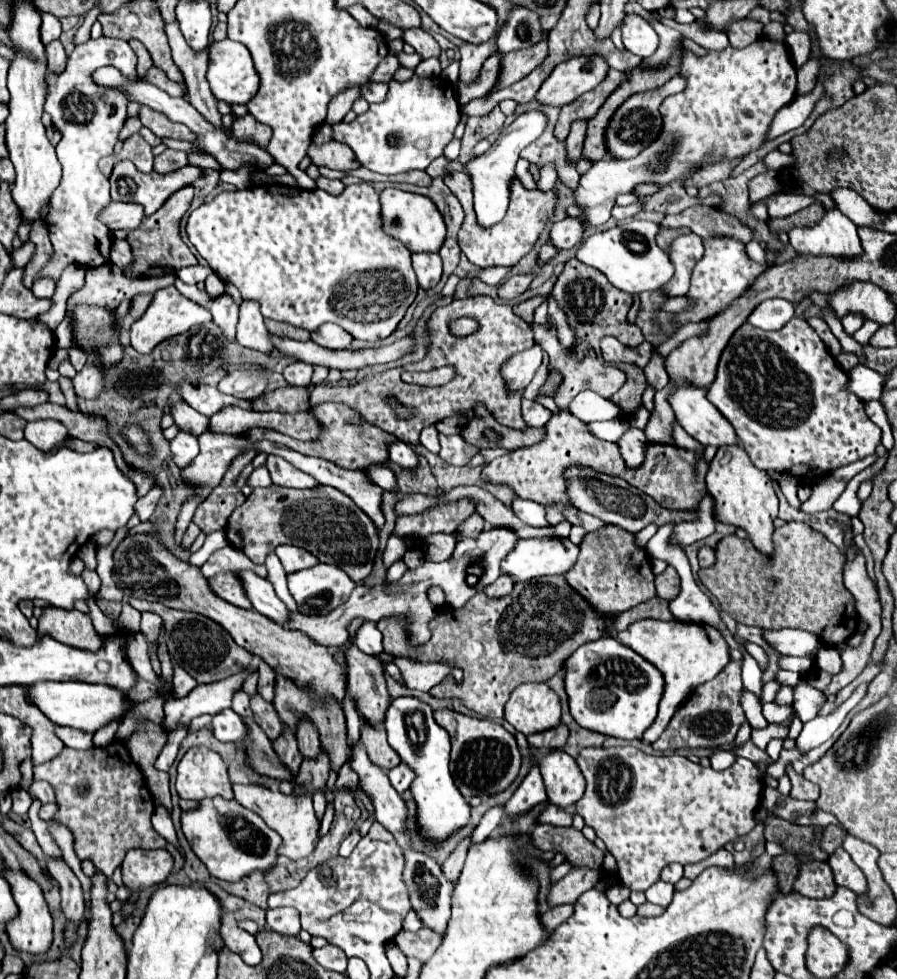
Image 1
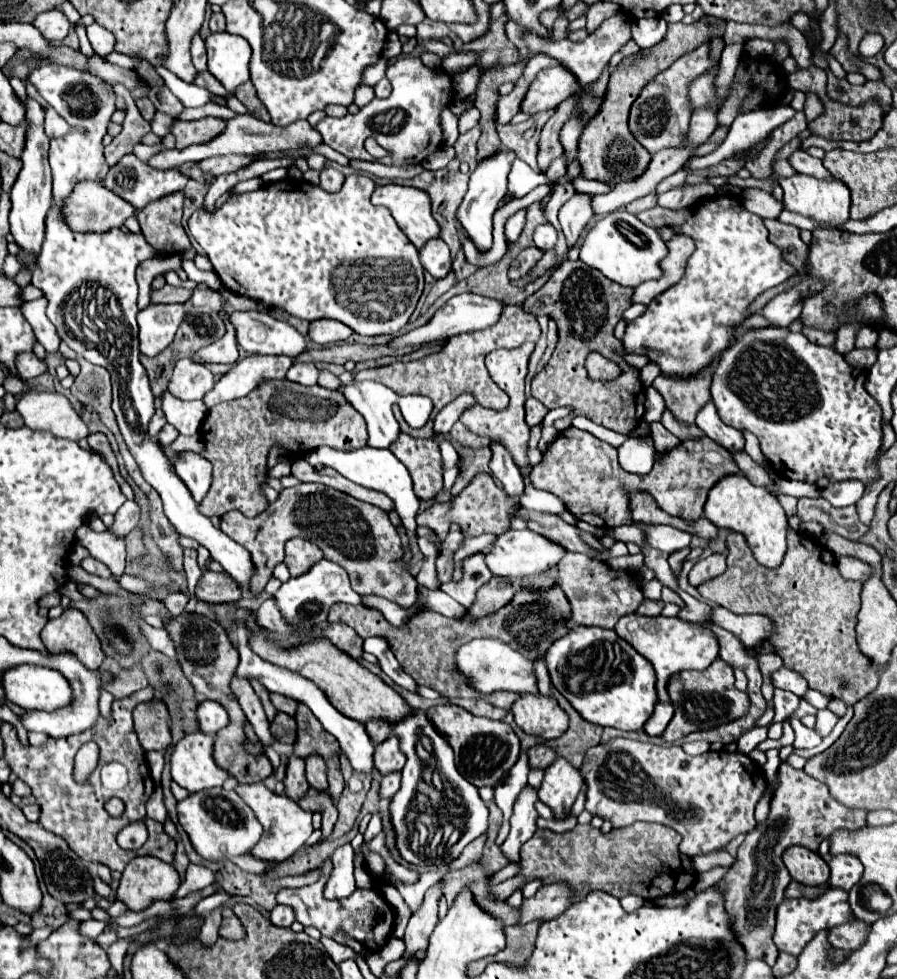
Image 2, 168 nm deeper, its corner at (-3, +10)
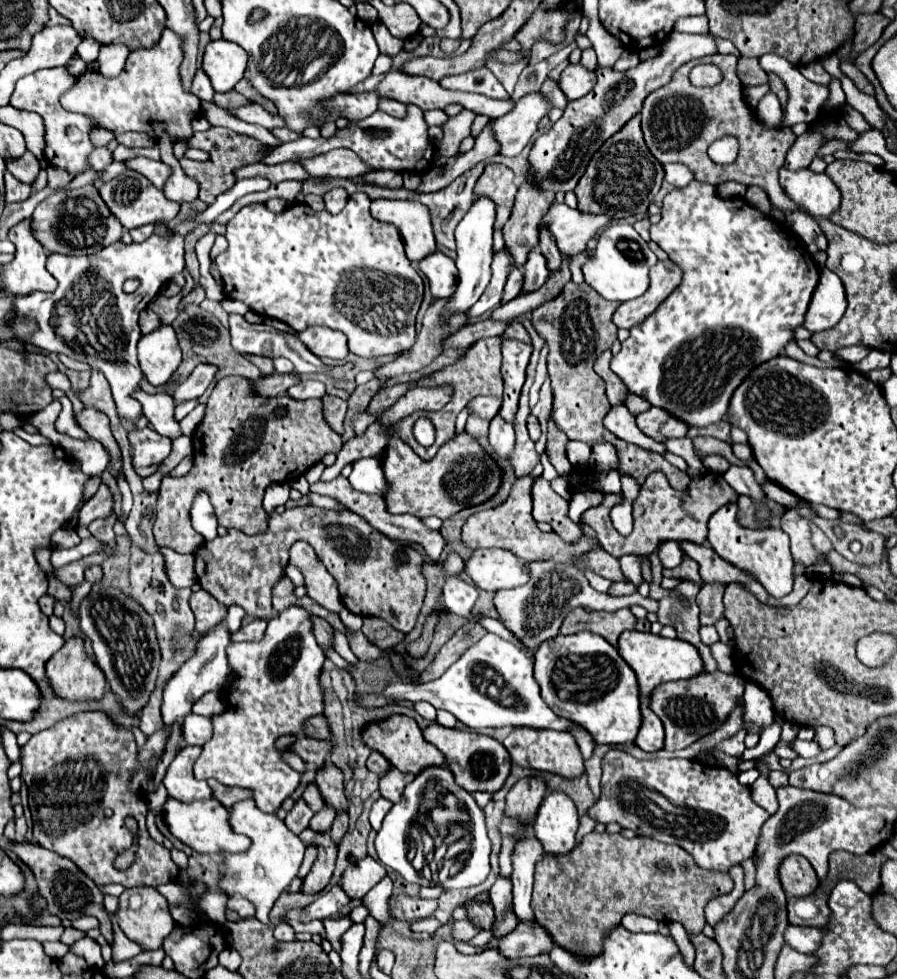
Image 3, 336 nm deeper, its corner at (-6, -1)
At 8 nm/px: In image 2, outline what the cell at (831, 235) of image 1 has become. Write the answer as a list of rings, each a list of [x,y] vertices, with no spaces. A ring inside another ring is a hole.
[[[793,174],[789,178],[779,178],[783,188],[783,204],[791,212],[811,216],[819,226],[839,228],[839,222],[849,220],[849,188],[839,180],[819,180],[805,174]]]

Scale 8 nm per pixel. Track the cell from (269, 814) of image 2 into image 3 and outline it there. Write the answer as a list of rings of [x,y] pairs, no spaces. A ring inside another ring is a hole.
[[[252,799],[240,801],[234,805],[234,809],[230,809],[230,825],[236,833],[248,835],[252,839],[252,845],[244,853],[224,855],[224,863],[228,869],[220,881],[220,889],[226,895],[238,893],[252,901],[256,907],[256,919],[268,923],[268,911],[272,909],[274,901],[284,889],[288,889],[290,881],[300,871],[306,845],[276,815],[264,815],[264,811],[260,811],[256,803],[252,803]]]

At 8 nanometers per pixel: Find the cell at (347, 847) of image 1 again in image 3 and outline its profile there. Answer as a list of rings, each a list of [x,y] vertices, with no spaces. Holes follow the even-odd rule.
[[[340,885],[330,887],[330,891],[324,891],[314,903],[310,903],[302,913],[300,913],[300,921],[308,923],[312,919],[326,919],[332,917],[334,913],[338,913],[340,909],[348,907],[352,899],[344,893],[344,889]]]

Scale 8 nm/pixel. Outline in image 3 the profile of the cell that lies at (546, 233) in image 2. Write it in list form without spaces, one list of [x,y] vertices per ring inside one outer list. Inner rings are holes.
[[[534,249],[530,251],[528,255],[528,261],[524,265],[524,291],[532,291],[532,289],[538,289],[548,277],[548,263],[546,263],[546,257]]]

